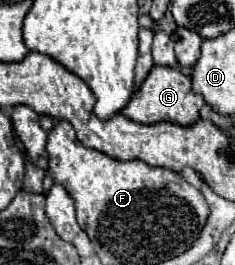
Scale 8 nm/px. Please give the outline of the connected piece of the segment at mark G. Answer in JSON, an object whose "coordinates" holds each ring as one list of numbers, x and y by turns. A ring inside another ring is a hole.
{"coordinates":[[157,65,151,69,151,73,147,75,141,89,133,93,129,105,121,113,137,123,171,121,171,123,187,127,187,125,193,125,199,121,199,111,203,105,205,105,203,97,199,93,193,93,193,89,191,89,191,77,183,75,179,69]]}

